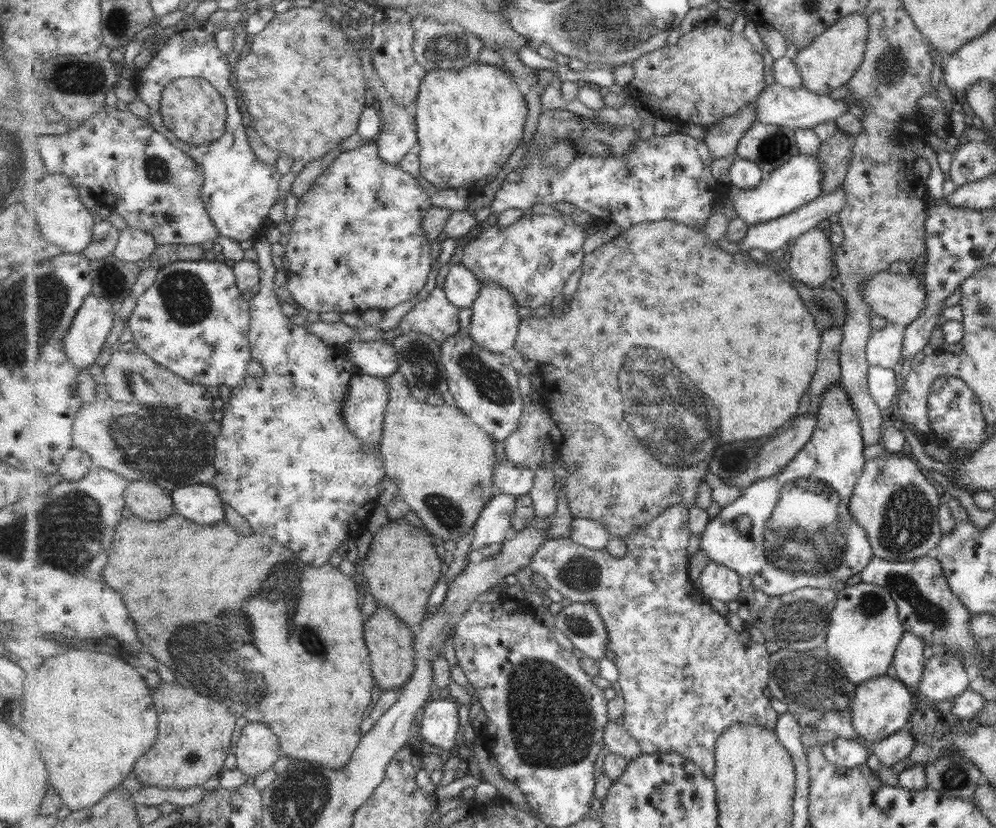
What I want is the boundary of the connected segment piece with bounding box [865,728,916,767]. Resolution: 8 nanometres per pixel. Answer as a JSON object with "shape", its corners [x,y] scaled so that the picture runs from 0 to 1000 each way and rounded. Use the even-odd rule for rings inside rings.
{"shape":[[[905,879],[884,895],[869,895],[868,903],[874,911],[877,909],[877,913],[881,913],[885,925],[892,926],[911,914],[919,897],[914,883],[911,879]]]}

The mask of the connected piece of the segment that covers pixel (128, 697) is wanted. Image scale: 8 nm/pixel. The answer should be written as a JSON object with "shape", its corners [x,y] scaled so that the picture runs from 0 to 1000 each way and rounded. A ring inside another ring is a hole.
{"shape":[[[69,784],[66,789],[53,791],[38,801],[26,802],[24,812],[24,822],[22,826],[21,839],[21,870],[19,880],[23,882],[24,889],[28,889],[31,894],[41,891],[41,913],[44,915],[45,923],[48,926],[49,940],[51,947],[58,954],[58,960],[63,965],[64,971],[70,978],[83,978],[97,971],[103,966],[109,957],[117,953],[123,947],[123,942],[135,932],[138,918],[146,911],[157,897],[158,888],[160,886],[161,866],[158,865],[158,856],[154,850],[154,833],[150,833],[148,824],[144,821],[144,816],[132,804],[126,796],[118,791],[111,791],[101,786],[91,786],[84,784]]]}

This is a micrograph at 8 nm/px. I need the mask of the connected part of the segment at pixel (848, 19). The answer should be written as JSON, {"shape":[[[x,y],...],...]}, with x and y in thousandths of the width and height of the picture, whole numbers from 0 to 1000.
{"shape":[[[865,17],[845,19],[827,36],[814,54],[804,59],[798,70],[806,91],[806,105],[820,114],[831,114],[836,106],[846,104],[855,94],[867,68],[867,53],[871,46],[871,25]]]}

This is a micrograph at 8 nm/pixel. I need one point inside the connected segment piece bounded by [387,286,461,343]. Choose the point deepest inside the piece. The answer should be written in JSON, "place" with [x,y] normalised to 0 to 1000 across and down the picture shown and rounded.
{"place":[439,383]}

